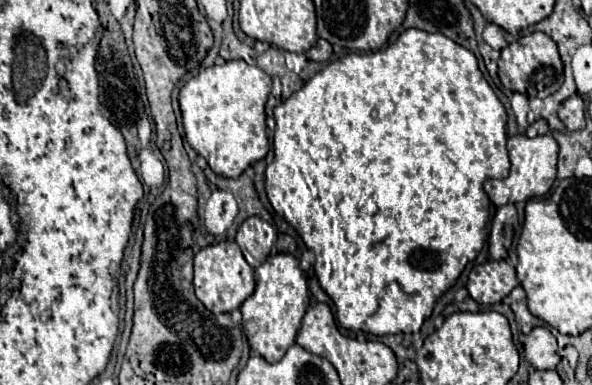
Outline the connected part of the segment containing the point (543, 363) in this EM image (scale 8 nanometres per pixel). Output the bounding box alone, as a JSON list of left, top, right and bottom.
[524,327,560,369]

